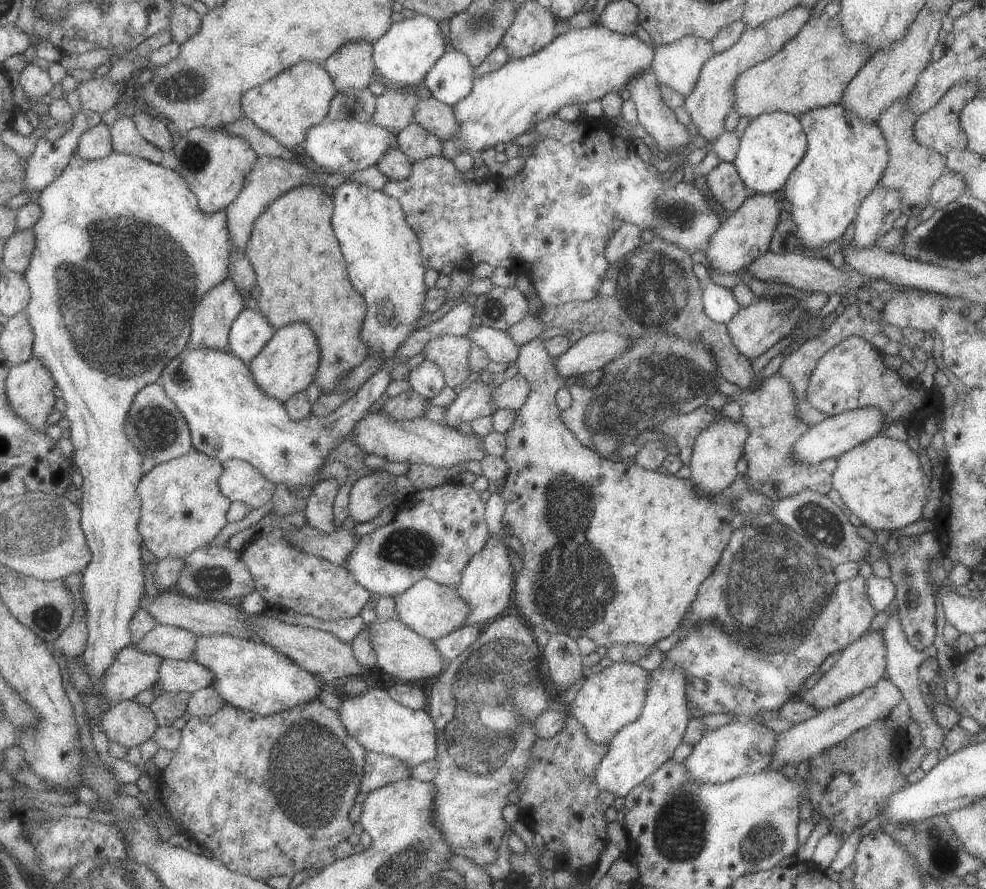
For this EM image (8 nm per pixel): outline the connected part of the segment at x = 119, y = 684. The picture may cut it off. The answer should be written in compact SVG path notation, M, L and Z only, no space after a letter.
M133 642L129 647L116 654L111 668L102 676L100 696L108 700L113 707L127 699L134 699L140 692L150 690L158 682L162 658L156 654L148 654L136 648Z

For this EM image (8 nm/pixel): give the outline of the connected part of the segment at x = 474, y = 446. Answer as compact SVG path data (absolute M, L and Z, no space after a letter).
M372 412L364 416L355 427L352 438L358 448L362 448L366 455L375 454L391 462L408 462L412 465L427 465L435 468L450 468L468 460L481 462L487 456L482 448L480 436L468 436L446 424L432 422L426 417L396 422L384 412Z

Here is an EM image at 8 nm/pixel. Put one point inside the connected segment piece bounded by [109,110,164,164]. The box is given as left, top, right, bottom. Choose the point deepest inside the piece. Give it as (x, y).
(125, 137)

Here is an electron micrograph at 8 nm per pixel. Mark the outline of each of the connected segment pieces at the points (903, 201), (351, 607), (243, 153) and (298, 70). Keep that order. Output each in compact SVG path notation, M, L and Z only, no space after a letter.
M908 97L896 100L888 110L879 115L877 124L886 140L889 162L880 180L880 186L900 192L900 212L906 216L918 217L929 205L932 186L947 171L946 155L926 148L914 138L914 124L917 116L908 108Z
M274 530L270 534L258 536L240 553L242 561L254 578L254 588L267 607L284 608L326 621L348 619L363 614L371 593L360 586L346 568L318 556L300 552L300 548L292 546L286 540L286 534L284 530Z
M224 127L216 129L194 128L182 134L174 148L178 164L174 172L186 180L189 190L196 196L204 214L226 209L240 194L248 172L252 172L258 156L252 146L238 136L230 136Z
M302 62L278 74L274 80L244 92L240 104L244 116L260 130L268 132L284 148L299 151L306 141L308 130L328 119L336 94L337 88L321 64Z

